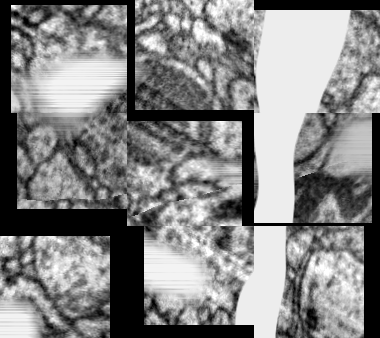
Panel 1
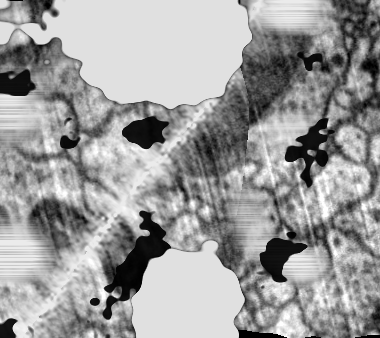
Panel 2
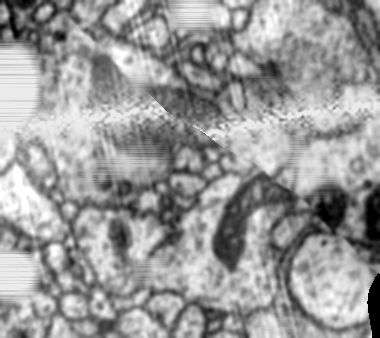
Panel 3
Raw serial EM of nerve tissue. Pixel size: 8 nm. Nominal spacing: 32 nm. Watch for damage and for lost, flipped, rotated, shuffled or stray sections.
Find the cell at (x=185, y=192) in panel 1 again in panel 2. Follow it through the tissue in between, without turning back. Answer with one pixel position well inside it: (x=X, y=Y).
(x=170, y=203)

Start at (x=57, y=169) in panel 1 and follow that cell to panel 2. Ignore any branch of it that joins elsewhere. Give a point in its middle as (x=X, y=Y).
(x=340, y=183)

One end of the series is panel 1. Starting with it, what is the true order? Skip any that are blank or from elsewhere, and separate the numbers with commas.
1, 3, 2

